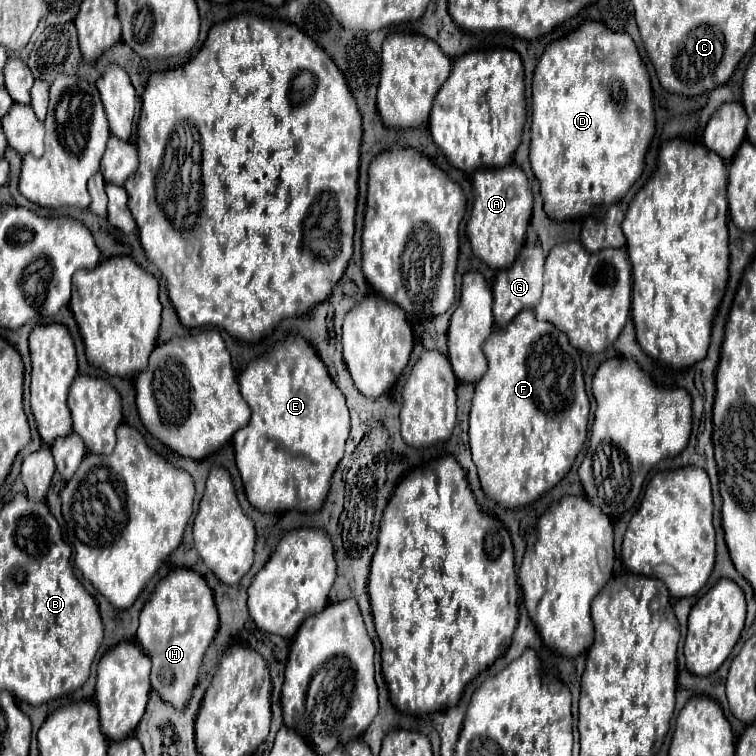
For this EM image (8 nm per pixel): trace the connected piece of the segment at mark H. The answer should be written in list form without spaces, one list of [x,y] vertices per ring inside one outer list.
[[[175,568],[171,570],[151,594],[149,602],[141,610],[139,628],[137,628],[137,644],[151,658],[151,686],[159,692],[159,696],[183,710],[197,682],[197,672],[203,662],[203,654],[211,644],[219,626],[217,608],[213,600],[213,592],[203,576],[199,576],[191,568]]]

